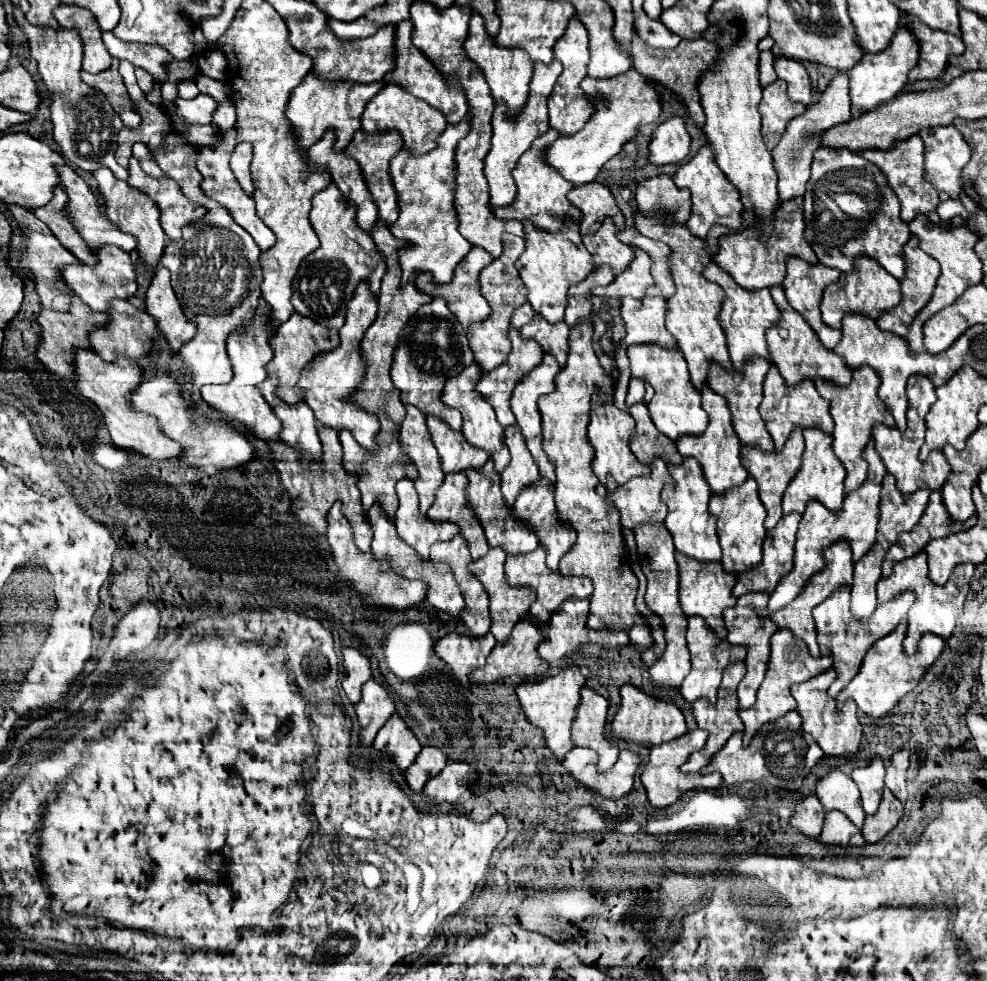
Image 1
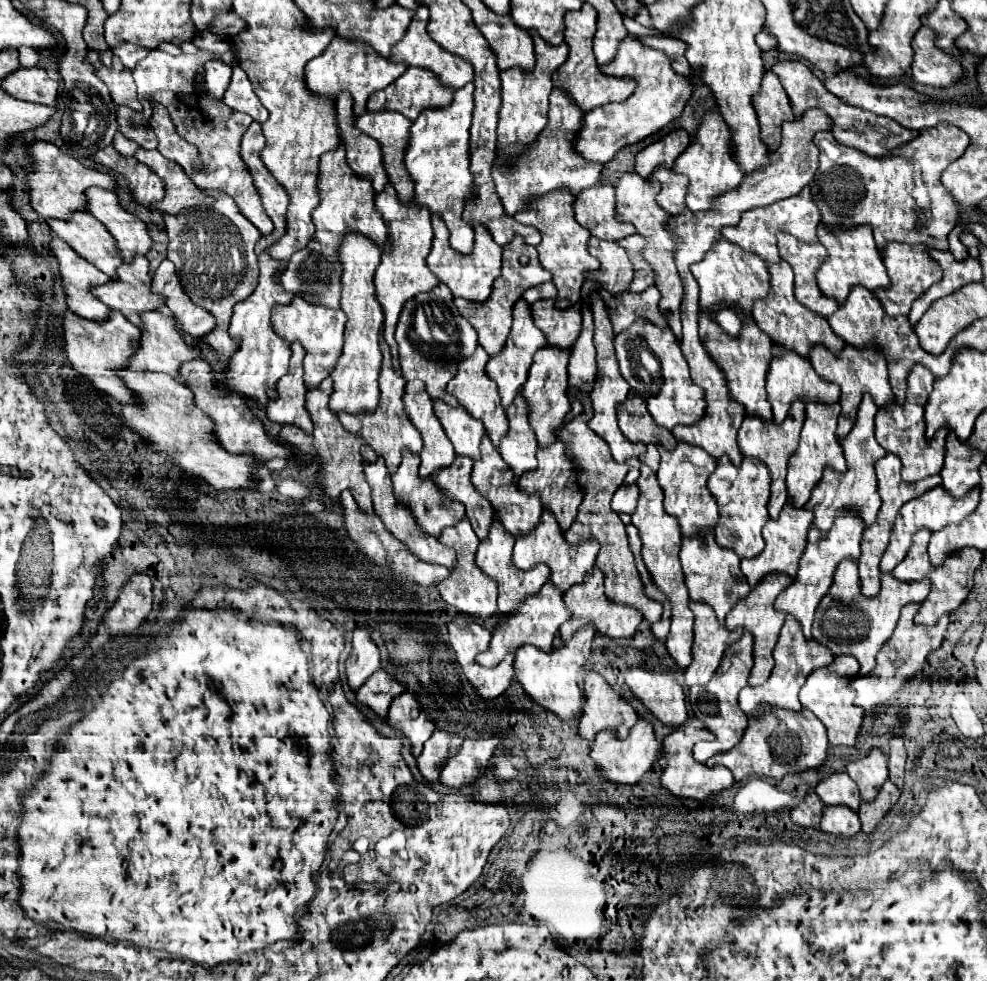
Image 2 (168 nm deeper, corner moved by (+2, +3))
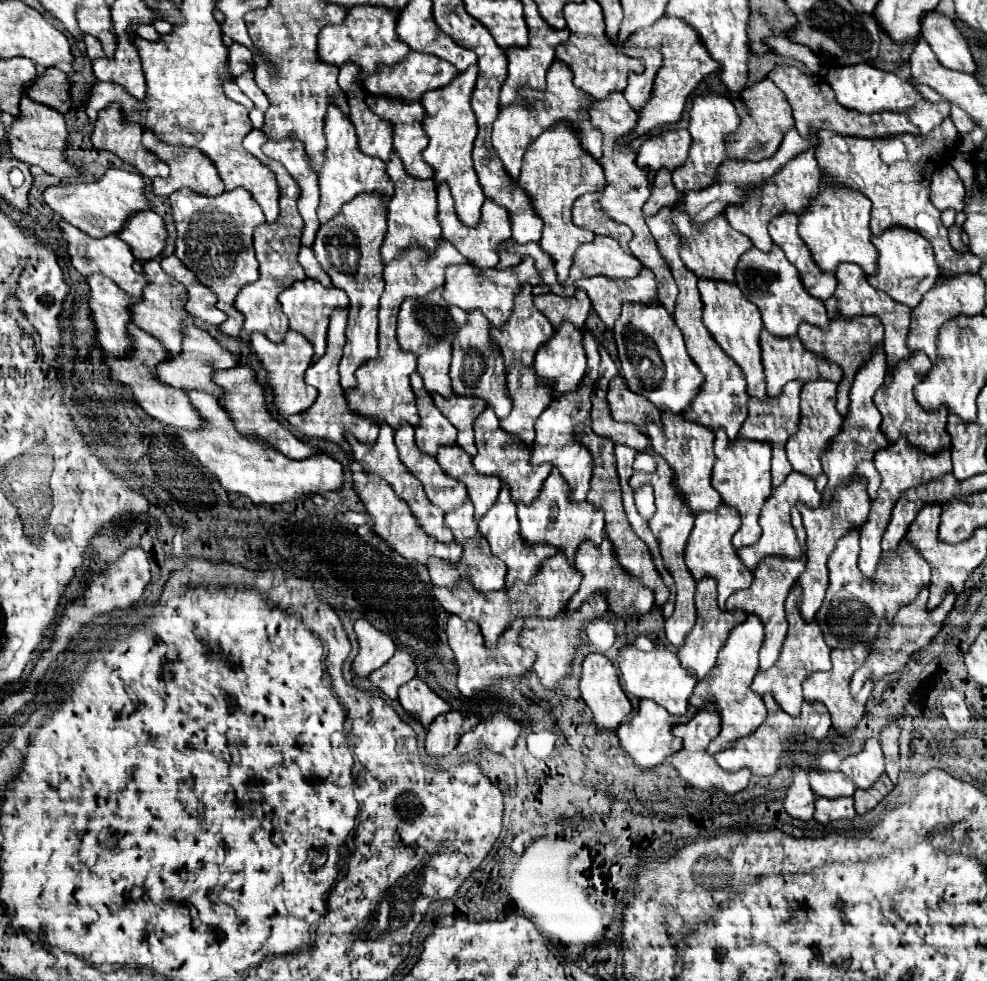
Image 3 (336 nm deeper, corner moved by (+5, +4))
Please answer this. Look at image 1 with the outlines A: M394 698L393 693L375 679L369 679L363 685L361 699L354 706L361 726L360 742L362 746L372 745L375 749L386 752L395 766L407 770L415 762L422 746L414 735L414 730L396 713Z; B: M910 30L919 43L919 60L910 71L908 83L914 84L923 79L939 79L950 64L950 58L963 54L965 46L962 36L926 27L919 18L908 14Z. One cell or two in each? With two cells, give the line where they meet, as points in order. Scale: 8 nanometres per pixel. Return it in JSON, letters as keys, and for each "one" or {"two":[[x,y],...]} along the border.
{"A":{"two":[[395,713],[380,727],[372,744]]},"B":"one"}

